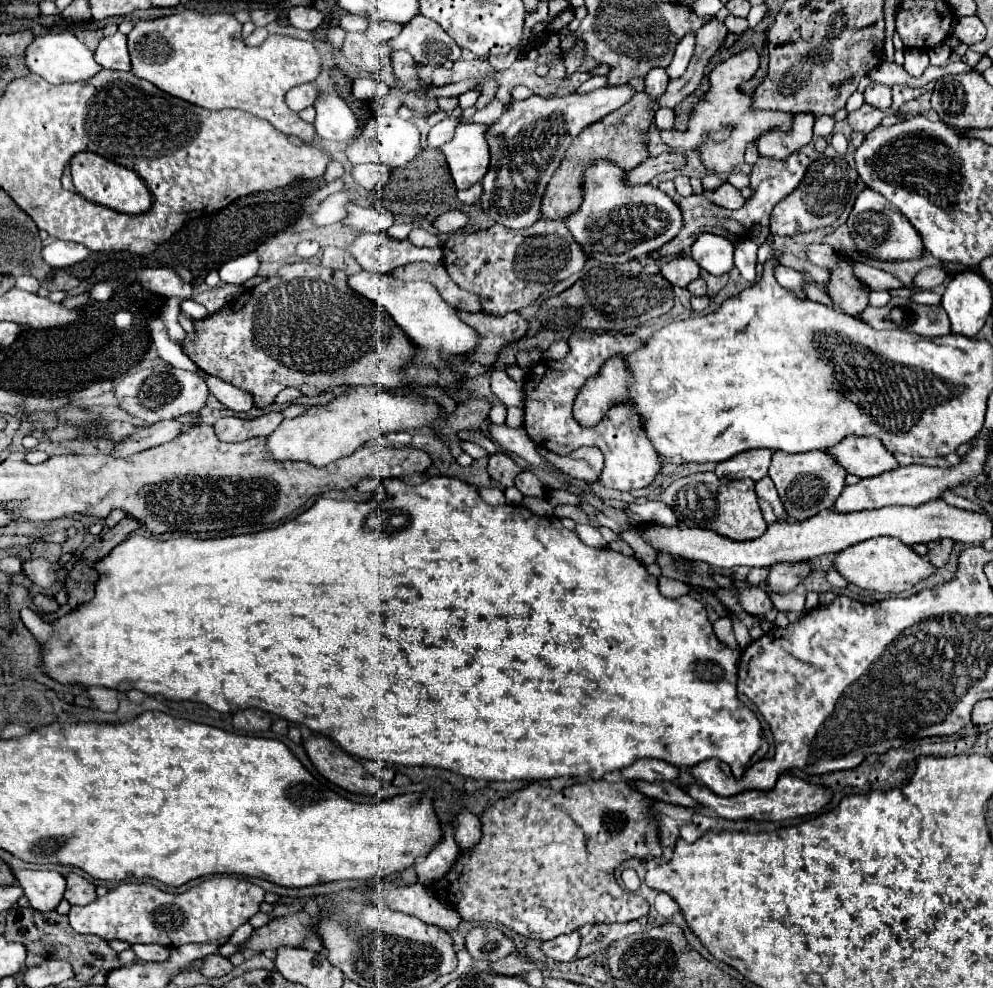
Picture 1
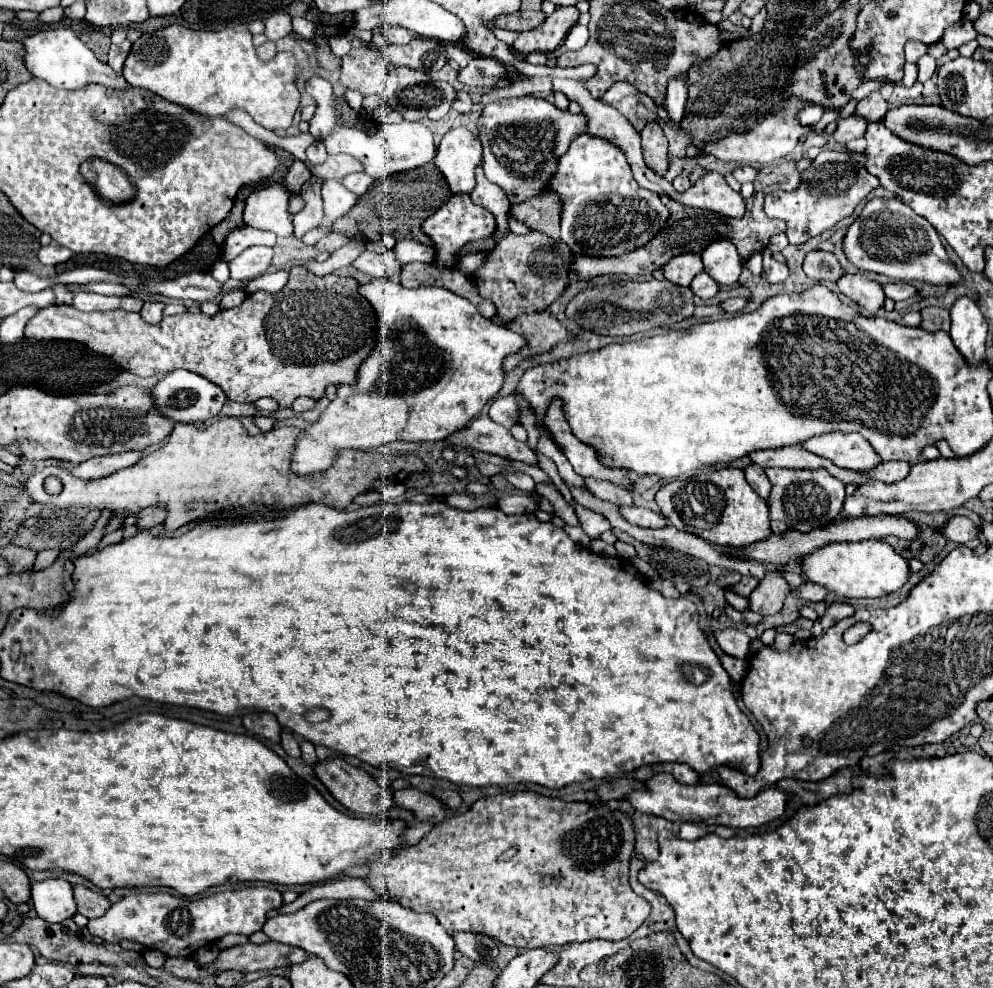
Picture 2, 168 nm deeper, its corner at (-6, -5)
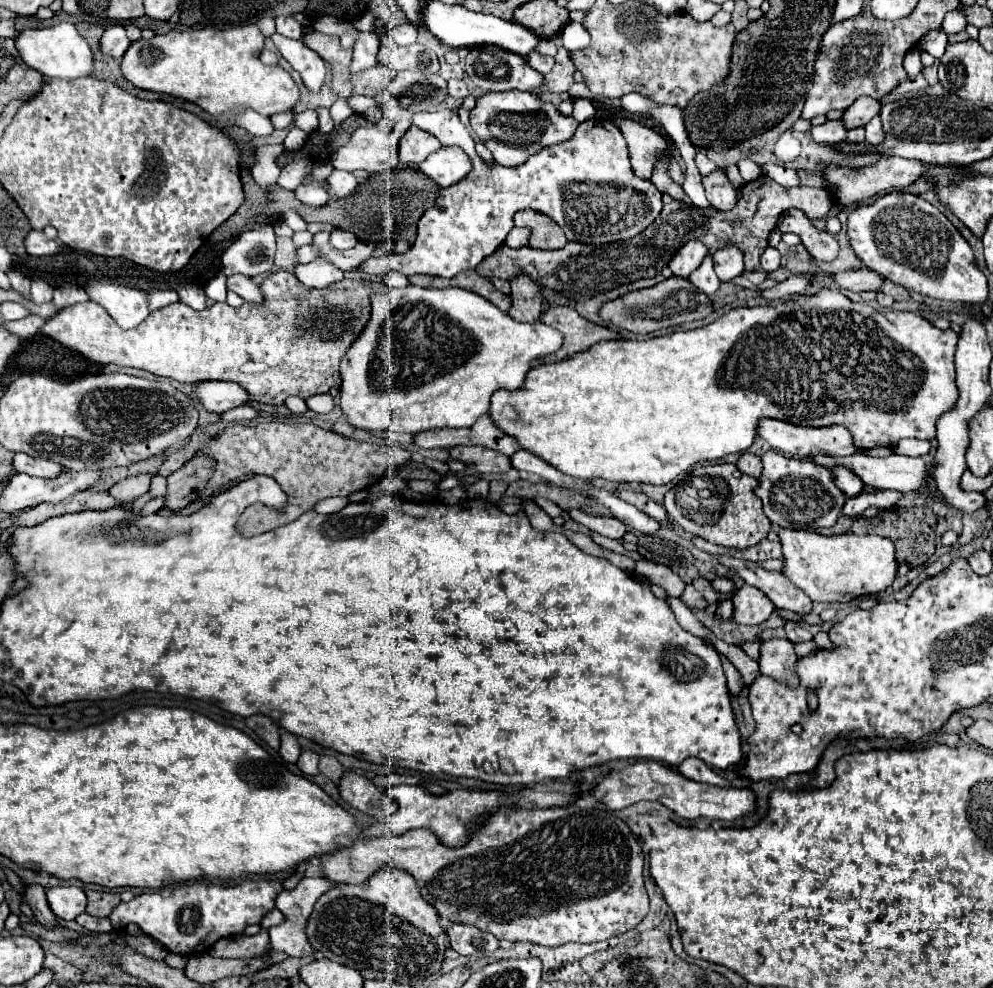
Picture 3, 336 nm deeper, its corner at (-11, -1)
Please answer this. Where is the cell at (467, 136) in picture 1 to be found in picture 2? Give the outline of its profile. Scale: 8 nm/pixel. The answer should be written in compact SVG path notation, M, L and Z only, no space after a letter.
M465 127L445 133L433 159L451 193L471 193L475 187L475 167L481 165L481 143Z

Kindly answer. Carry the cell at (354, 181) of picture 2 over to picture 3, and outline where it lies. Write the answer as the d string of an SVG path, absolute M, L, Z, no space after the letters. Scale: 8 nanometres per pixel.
M334 171L328 179L328 185L336 191L338 197L346 197L358 187L358 179L346 171Z

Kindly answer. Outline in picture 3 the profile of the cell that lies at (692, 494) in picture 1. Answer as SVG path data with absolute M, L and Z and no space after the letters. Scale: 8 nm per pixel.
M732 463L696 467L666 493L664 507L684 531L714 545L746 549L766 539L772 529L772 523L762 511L762 501L754 495L756 487L758 479L740 473Z

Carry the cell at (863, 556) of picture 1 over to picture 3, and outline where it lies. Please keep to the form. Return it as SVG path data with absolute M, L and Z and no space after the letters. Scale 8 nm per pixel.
M780 529L780 541L784 549L782 573L800 587L812 601L842 603L862 595L876 595L888 589L898 571L894 543L880 535L818 535L814 531Z

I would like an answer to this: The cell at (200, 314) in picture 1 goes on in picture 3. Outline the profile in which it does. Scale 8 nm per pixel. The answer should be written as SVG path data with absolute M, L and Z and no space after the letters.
M220 273L220 275L212 277L204 291L212 301L226 301L226 275Z

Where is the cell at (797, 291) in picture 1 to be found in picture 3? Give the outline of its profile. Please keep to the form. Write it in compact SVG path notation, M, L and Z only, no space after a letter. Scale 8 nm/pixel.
M768 247L762 253L762 269L764 271L776 271L776 269L780 269L780 253L778 253L778 249Z

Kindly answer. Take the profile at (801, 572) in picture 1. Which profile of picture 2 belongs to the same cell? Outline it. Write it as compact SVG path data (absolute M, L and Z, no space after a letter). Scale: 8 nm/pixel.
M771 571L769 579L763 579L753 589L753 593L749 595L749 611L759 613L763 617L775 615L783 607L785 587L789 587L789 583L781 577L781 573L779 571Z

